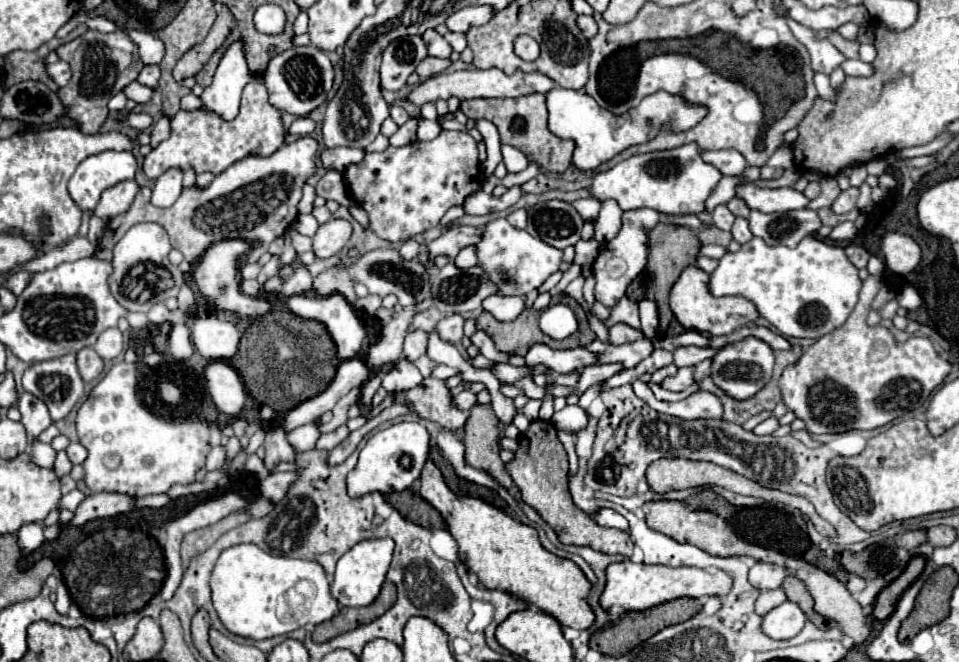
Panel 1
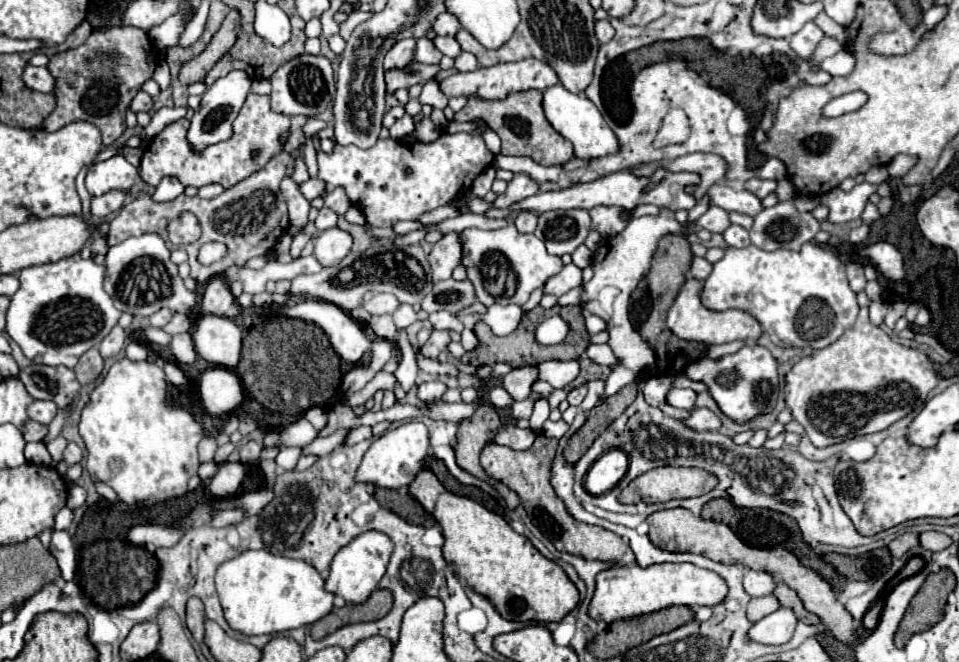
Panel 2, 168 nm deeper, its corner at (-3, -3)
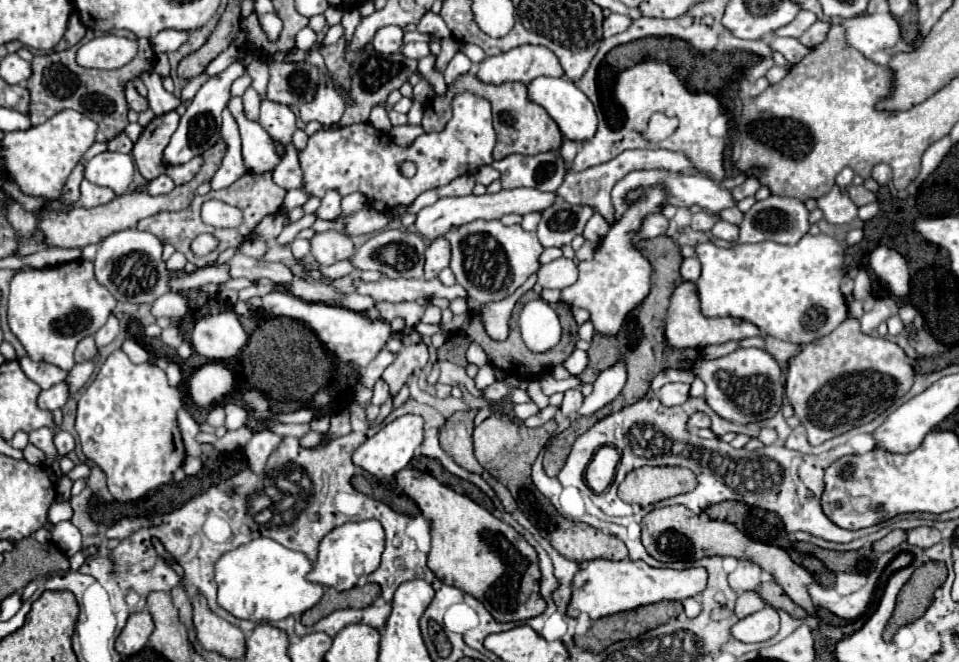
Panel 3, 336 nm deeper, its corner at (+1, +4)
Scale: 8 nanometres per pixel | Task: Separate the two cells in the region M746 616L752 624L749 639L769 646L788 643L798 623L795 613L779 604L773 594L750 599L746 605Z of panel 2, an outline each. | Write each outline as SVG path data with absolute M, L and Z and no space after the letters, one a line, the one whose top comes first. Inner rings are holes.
M773 594L752 598L746 605L746 616L751 624L755 624L763 617L780 609L781 606L779 600Z
M783 606L777 611L752 624L748 636L758 644L778 646L788 643L797 626L797 616L791 609Z

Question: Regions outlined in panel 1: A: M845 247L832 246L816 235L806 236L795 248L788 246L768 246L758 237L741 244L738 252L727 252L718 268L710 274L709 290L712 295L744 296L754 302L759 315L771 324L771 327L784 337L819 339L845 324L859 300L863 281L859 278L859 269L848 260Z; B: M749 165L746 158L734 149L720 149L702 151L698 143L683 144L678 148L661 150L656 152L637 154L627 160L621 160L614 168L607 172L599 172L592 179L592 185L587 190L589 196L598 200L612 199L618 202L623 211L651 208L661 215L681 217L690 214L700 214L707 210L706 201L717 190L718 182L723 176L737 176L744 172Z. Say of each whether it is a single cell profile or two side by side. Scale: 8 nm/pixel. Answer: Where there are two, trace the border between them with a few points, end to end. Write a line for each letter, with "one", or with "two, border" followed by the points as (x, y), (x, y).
A: one
B: two, border (703, 151), (701, 156), (723, 175)

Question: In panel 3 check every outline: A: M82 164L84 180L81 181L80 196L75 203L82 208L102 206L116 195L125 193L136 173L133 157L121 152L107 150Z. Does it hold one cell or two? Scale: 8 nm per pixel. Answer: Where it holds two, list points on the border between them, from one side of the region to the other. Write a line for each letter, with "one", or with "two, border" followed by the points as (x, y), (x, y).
A: two, border (84, 179), (108, 187), (116, 194)

